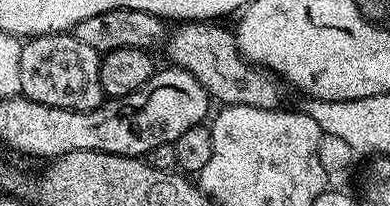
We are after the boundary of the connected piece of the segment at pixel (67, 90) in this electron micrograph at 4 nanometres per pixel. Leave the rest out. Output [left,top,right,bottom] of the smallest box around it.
[19,33,106,111]

